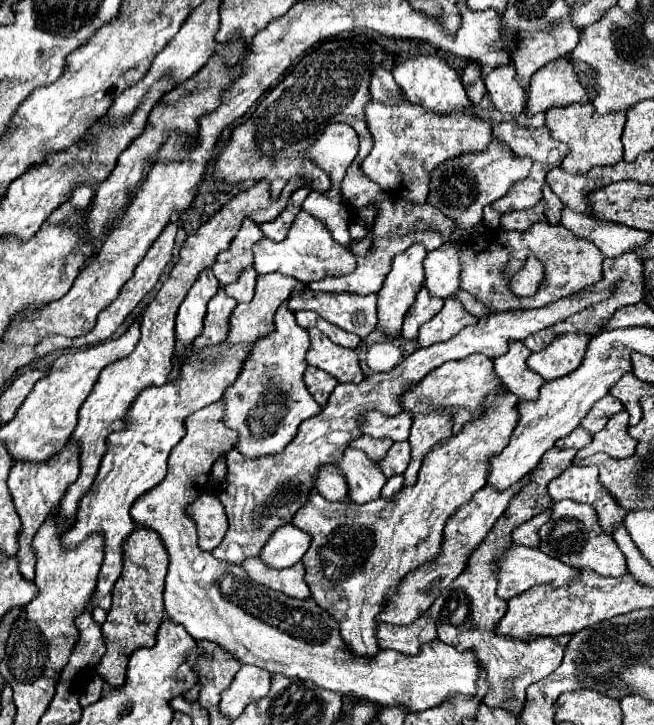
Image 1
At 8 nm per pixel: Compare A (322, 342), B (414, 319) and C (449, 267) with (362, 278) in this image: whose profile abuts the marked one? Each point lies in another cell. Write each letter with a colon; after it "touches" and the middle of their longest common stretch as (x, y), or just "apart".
A: apart
B: apart
C: touches (436, 247)

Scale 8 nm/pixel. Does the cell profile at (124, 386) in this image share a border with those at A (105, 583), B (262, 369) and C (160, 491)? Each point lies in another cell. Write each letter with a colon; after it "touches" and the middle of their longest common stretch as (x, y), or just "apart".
A: touches (107, 444)
B: apart
C: apart

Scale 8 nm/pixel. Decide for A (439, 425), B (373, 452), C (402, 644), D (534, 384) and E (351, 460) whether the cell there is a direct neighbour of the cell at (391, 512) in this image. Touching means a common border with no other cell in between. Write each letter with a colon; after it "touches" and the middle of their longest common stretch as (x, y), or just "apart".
A: touches (423, 459)
B: apart
C: touches (375, 636)
D: touches (513, 393)
E: touches (364, 503)

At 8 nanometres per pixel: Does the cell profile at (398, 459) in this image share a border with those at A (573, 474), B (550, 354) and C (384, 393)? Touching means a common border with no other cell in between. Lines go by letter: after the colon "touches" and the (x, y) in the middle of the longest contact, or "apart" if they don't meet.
A: apart
B: apart
C: apart

